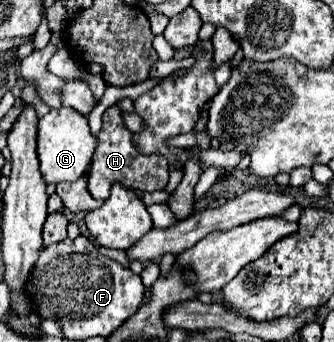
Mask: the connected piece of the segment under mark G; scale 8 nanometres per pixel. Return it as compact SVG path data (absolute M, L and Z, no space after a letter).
M57 108L45 114L39 120L39 134L37 134L37 154L39 154L39 168L47 184L57 182L73 182L77 180L87 166L91 164L91 156L95 152L97 138L89 130L87 116L81 112L73 112L73 108Z

